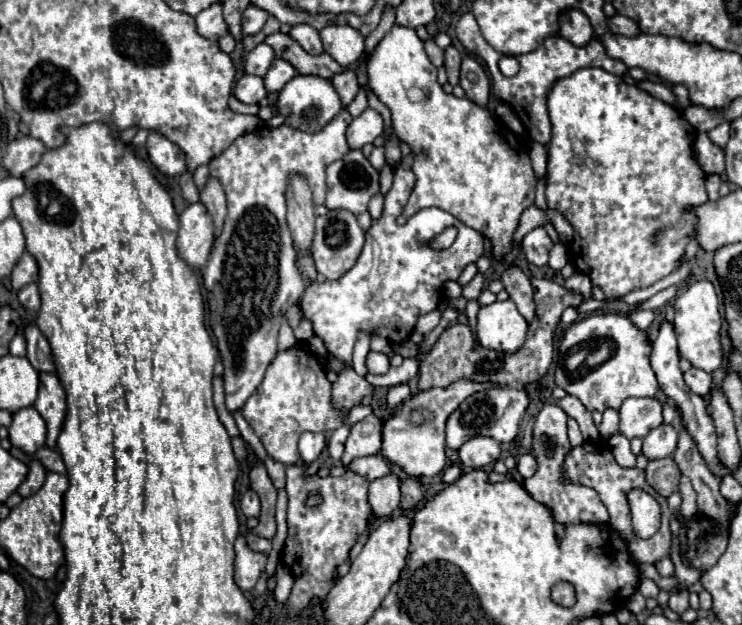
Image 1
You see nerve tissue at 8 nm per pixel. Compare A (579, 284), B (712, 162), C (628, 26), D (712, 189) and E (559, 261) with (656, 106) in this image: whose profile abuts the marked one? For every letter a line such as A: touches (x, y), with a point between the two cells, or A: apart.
A: touches (586, 274)
B: touches (699, 163)
C: apart
D: touches (705, 188)
E: touches (569, 254)

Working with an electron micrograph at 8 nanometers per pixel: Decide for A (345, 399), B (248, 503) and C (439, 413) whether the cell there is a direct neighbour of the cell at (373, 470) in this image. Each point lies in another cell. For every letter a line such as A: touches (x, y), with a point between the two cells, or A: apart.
A: apart
B: apart
C: touches (386, 459)

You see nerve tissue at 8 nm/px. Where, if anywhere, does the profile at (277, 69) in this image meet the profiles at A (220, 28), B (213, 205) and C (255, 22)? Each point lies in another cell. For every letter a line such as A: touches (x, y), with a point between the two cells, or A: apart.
A: apart
B: apart
C: apart

